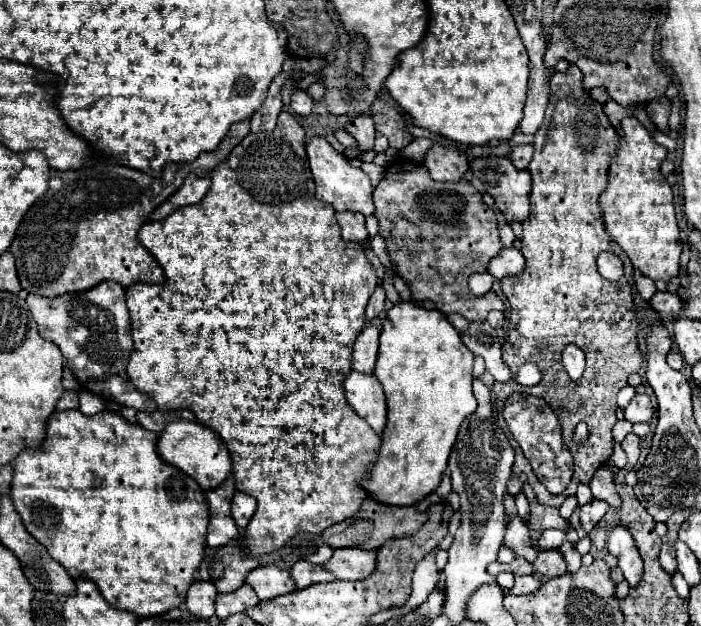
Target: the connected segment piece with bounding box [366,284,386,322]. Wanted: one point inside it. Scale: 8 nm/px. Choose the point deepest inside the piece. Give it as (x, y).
(376, 305)

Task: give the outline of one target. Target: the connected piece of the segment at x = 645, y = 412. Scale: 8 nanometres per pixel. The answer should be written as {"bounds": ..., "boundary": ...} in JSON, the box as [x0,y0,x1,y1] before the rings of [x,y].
{"bounds":[624,394,654,422],"boundary":[[[636,394],[632,402],[626,406],[624,414],[626,414],[626,420],[630,422],[650,422],[654,416],[654,408],[648,394]]]}

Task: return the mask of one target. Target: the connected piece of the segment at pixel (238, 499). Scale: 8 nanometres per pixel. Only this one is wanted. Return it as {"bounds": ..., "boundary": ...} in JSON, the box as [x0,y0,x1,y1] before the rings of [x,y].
{"bounds":[232,492,256,528],"boundary":[[[242,492],[234,494],[234,498],[232,498],[232,518],[234,518],[238,528],[246,528],[248,526],[254,510],[256,510],[256,502],[254,502],[252,496],[242,494]]]}

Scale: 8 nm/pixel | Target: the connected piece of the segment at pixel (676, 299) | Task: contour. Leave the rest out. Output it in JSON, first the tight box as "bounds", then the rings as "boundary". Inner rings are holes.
{"bounds":[650,292,682,316],"boundary":[[[656,292],[650,300],[652,308],[662,316],[678,316],[682,310],[682,300],[678,294],[670,292]]]}

